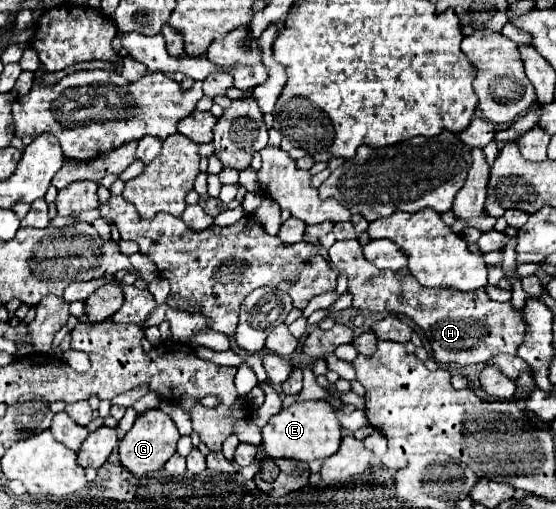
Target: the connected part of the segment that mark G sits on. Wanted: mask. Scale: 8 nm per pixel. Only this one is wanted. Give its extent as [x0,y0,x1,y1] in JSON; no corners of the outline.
[119,409,179,477]

